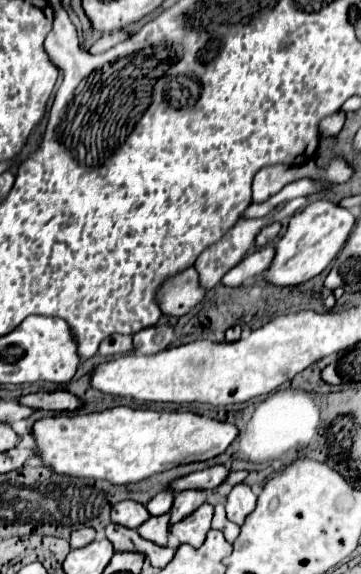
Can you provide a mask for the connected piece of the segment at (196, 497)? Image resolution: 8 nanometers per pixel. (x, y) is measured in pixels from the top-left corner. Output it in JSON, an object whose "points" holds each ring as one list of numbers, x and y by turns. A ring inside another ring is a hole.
{"points":[[179,491,171,509,171,523,177,523,191,515,199,505,207,501,207,491]]}

